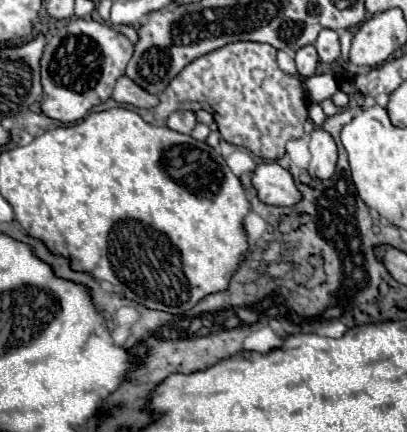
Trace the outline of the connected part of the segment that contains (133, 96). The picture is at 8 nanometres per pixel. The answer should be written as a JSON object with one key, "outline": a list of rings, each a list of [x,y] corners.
{"outline":[[[121,76],[117,78],[117,84],[113,88],[113,100],[117,100],[119,104],[131,104],[131,106],[137,106],[137,108],[153,108],[157,106],[159,98],[145,92],[143,88],[139,88],[131,78],[127,76]]]}

